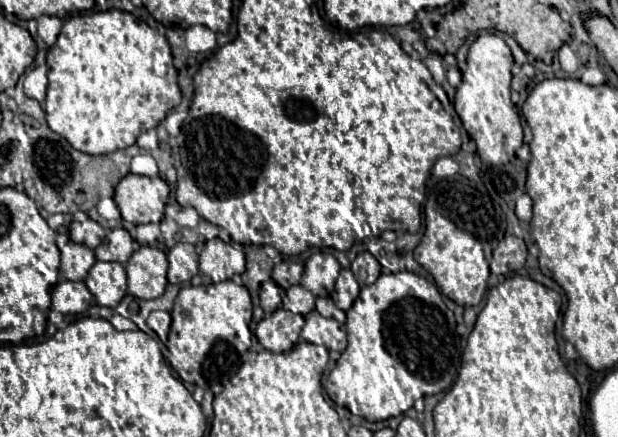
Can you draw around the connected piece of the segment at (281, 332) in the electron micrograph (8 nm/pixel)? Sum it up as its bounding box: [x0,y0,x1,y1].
[256,309,304,353]

